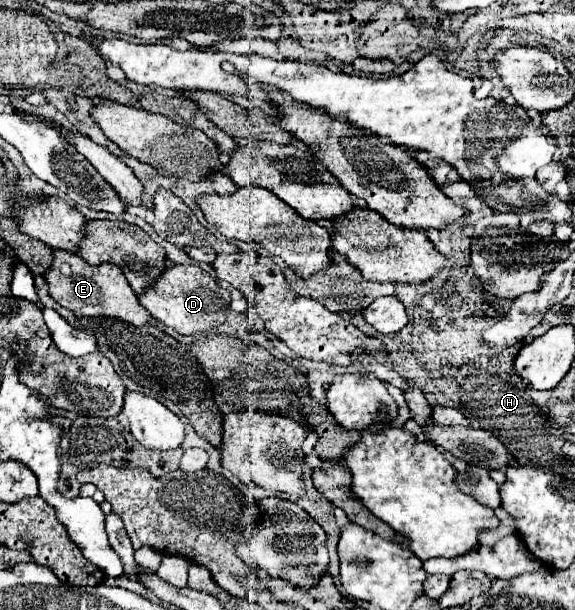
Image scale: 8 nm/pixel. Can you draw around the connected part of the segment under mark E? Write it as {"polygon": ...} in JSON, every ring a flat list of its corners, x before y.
{"polygon":[[54,251,54,261,50,271,46,273,46,283,50,287,50,297,78,317,114,317,134,327,142,327,152,321,150,313,146,313,146,309,140,305,136,293,132,291,118,265,102,263,94,267,74,253]]}

